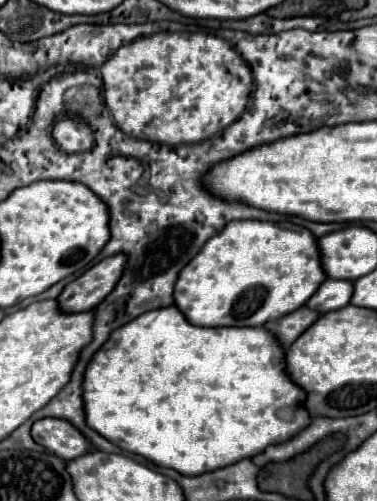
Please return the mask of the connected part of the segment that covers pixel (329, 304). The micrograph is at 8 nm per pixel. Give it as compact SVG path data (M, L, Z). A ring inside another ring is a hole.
M326 278L306 306L312 310L330 312L350 304L350 298L352 298L352 282L332 282L332 278Z

